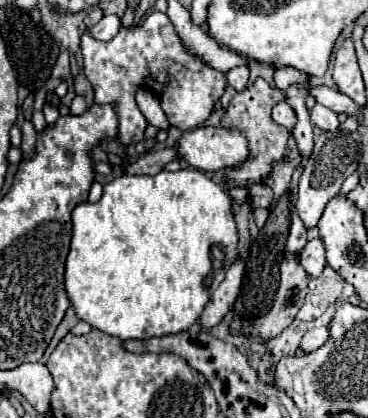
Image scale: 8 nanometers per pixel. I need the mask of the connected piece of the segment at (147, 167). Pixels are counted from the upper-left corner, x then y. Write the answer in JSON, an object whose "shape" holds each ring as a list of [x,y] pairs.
{"shape":[[[163,148],[163,150],[157,150],[157,152],[147,152],[139,160],[135,160],[133,164],[129,164],[127,170],[125,170],[125,174],[147,174],[147,176],[155,176],[169,162],[173,162],[177,158],[179,158],[179,150],[177,148]]]}

